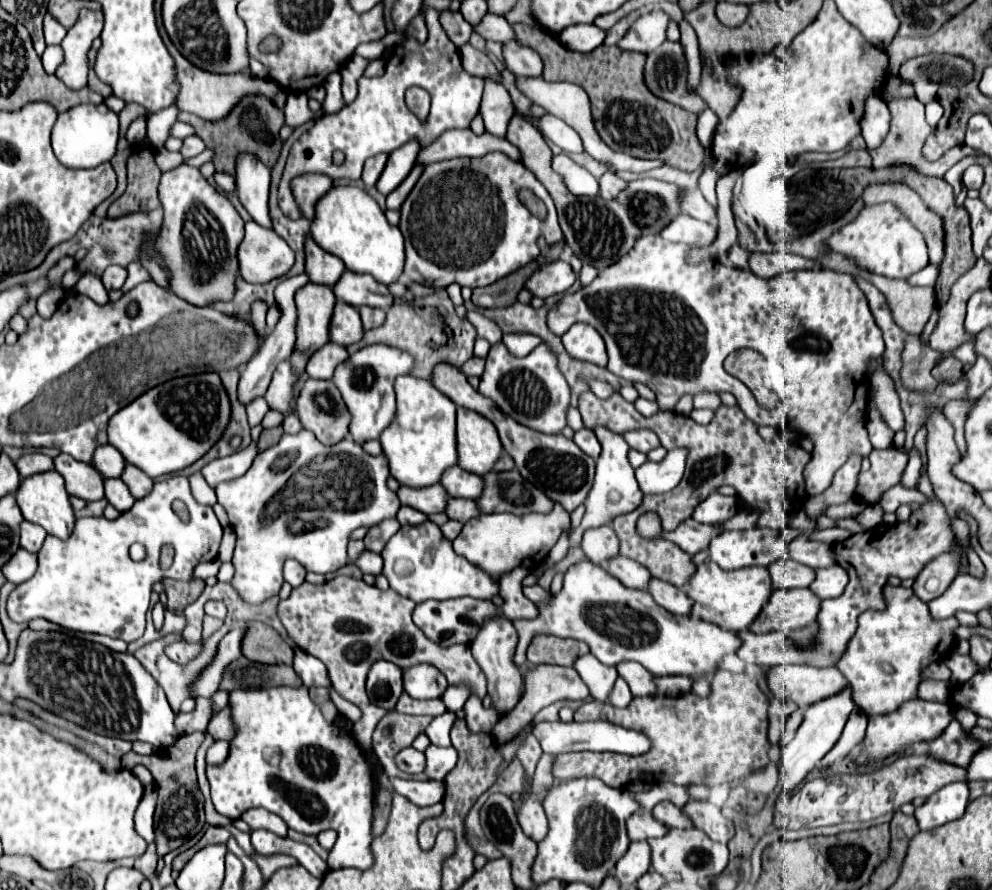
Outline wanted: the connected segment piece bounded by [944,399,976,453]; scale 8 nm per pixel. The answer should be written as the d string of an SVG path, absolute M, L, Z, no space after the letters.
M954 399L954 401L948 401L944 405L944 413L946 417L952 421L954 429L956 429L956 443L958 443L958 449L962 453L966 453L966 441L964 441L964 423L966 423L966 417L968 417L968 411L972 409L972 405L976 403L976 399L972 401L960 401L960 399Z

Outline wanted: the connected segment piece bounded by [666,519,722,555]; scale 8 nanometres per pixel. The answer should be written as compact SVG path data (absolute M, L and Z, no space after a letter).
M694 519L682 521L676 531L666 533L666 539L674 541L678 547L682 547L686 553L694 555L698 551L704 551L708 543L722 531L720 525L704 525Z

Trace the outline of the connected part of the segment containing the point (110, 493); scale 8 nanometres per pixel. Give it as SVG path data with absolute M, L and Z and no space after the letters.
M104 479L104 491L106 491L108 503L114 505L120 513L128 511L132 507L132 501L136 501L120 479Z

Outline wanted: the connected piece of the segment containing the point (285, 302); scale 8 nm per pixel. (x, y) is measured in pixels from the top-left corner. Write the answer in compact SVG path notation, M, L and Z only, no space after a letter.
M302 273L302 275L296 275L296 277L288 277L284 279L276 289L274 289L274 297L276 297L276 303L280 303L280 309L282 309L282 317L276 325L276 329L266 337L264 345L260 347L260 351L246 363L246 367L240 371L240 381L238 381L238 401L242 405L248 405L250 401L254 401L256 397L262 397L270 385L270 379L272 379L272 373L274 369L278 367L278 363L290 359L292 351L294 351L294 343L296 343L296 331L294 331L294 323L296 323L296 305L294 305L294 293L300 285L306 285L308 283L308 277Z

